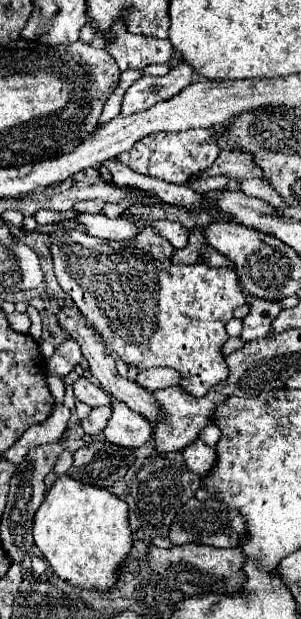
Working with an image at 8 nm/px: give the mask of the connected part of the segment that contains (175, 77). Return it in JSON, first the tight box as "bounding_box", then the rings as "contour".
{"bounding_box":[122,62,192,116],"contour":[[[180,62],[166,76],[140,76],[124,94],[122,116],[148,110],[150,106],[176,96],[182,88],[192,84],[192,74],[192,66]]]}

